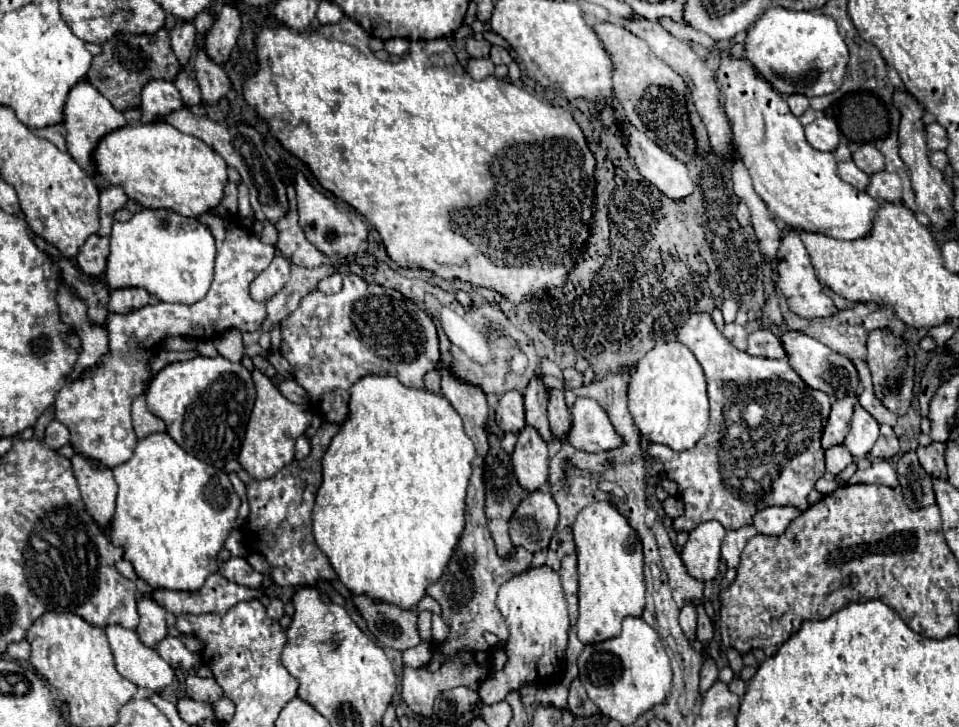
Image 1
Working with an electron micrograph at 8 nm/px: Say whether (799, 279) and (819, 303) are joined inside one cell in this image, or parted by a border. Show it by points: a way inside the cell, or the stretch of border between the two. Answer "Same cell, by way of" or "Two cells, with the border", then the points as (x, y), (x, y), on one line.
Same cell, by way of (805, 275)

